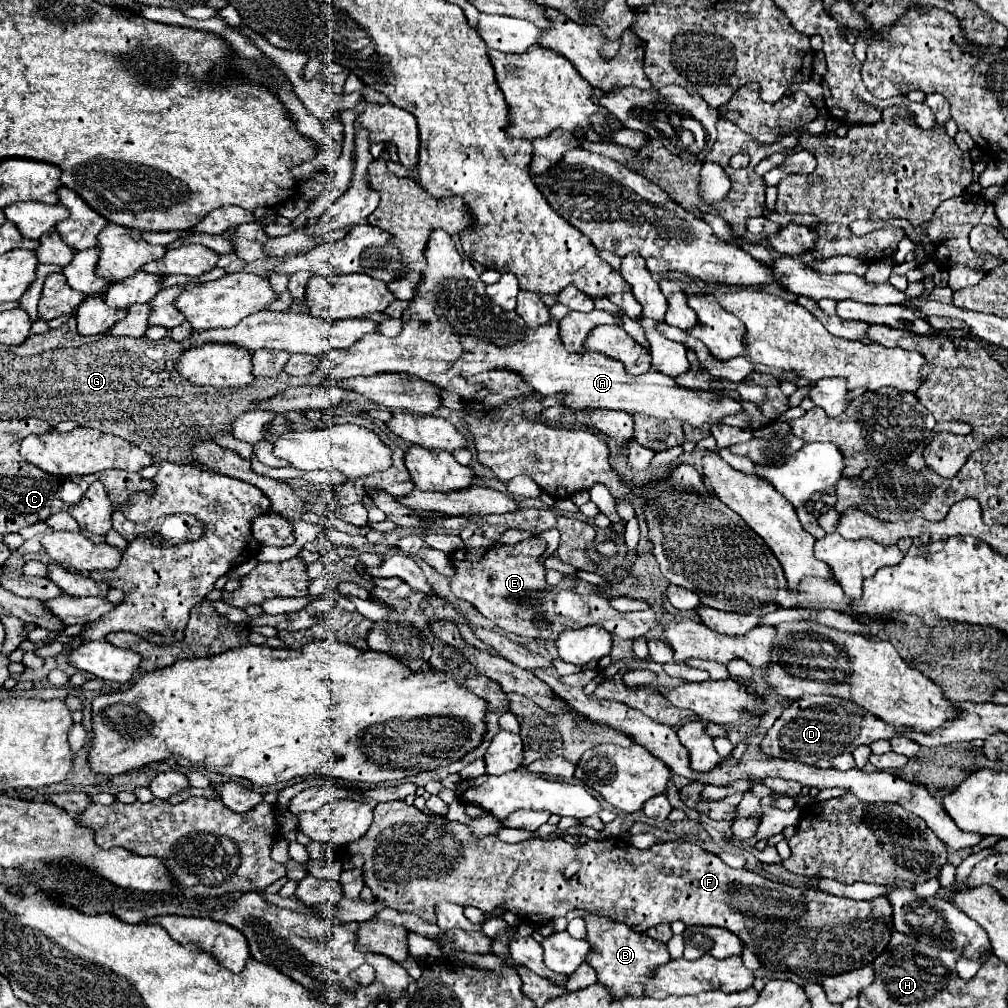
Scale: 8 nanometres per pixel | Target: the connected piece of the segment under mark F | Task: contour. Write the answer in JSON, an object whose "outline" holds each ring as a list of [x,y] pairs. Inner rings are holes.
{"outline":[[[403,800],[377,804],[373,814],[379,816],[375,816],[367,834],[345,848],[343,868],[361,868],[365,886],[371,888],[379,902],[385,902],[385,906],[401,912],[419,914],[427,922],[435,922],[435,904],[447,900],[459,906],[475,906],[483,912],[491,912],[495,906],[503,904],[533,924],[551,922],[559,916],[565,916],[569,910],[579,908],[613,918],[615,922],[623,922],[637,932],[647,932],[651,926],[663,922],[671,924],[677,920],[685,926],[721,926],[737,934],[767,970],[793,972],[803,978],[837,976],[871,964],[881,954],[881,950],[885,950],[893,930],[893,914],[885,896],[857,902],[813,888],[795,888],[771,882],[751,870],[729,868],[715,854],[709,854],[689,842],[657,842],[647,850],[631,846],[625,838],[589,840],[583,846],[567,844],[561,838],[531,838],[525,842],[507,844],[497,836],[487,836],[475,842],[465,824],[419,812],[415,806],[407,806]],[[571,860],[577,860],[581,870],[567,880],[563,876],[563,868]]]}

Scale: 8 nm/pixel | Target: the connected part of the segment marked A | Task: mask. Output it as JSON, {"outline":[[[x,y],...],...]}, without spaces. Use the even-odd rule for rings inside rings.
{"outline":[[[441,228],[431,232],[423,254],[427,258],[427,268],[421,272],[415,296],[401,316],[401,334],[397,338],[387,338],[373,332],[365,334],[365,338],[347,350],[327,352],[319,366],[323,380],[345,380],[377,372],[409,372],[441,390],[467,398],[477,392],[477,386],[465,382],[467,374],[507,368],[517,370],[517,374],[543,396],[565,392],[563,404],[573,410],[605,408],[625,410],[629,414],[639,412],[655,418],[677,418],[689,422],[693,428],[719,424],[723,416],[743,410],[733,398],[681,388],[673,384],[671,376],[657,370],[633,376],[625,372],[621,362],[613,362],[603,354],[569,354],[557,336],[557,323],[569,310],[555,304],[549,308],[551,320],[545,326],[525,326],[521,316],[501,310],[487,298],[485,284],[471,266],[471,260],[457,252],[451,236]],[[463,344],[469,344],[469,350],[465,350]]]}

